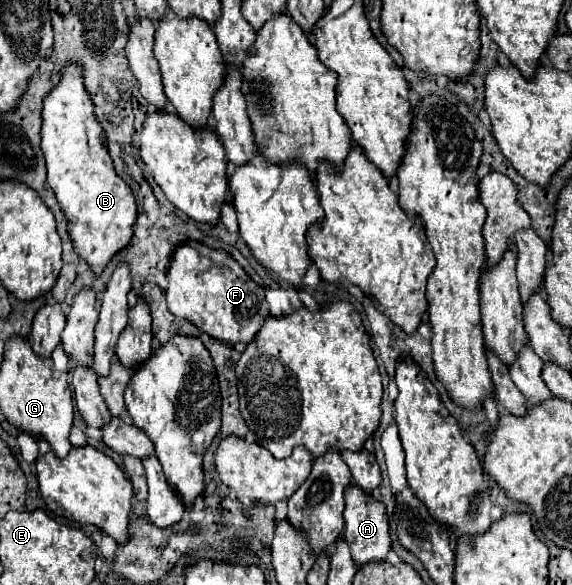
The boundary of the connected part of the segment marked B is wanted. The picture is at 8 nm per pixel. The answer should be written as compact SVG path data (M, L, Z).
M68 62L60 82L42 102L42 152L48 168L48 184L66 212L74 248L90 268L100 274L110 258L130 242L136 222L136 202L126 182L114 172L112 158L104 146L104 130L94 114L94 102L82 80L84 66Z

